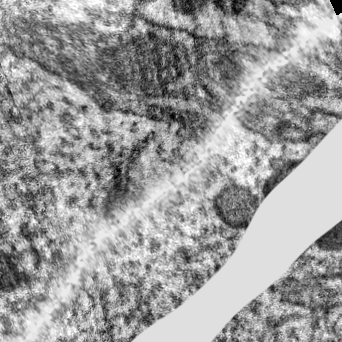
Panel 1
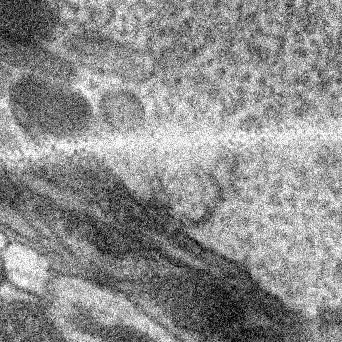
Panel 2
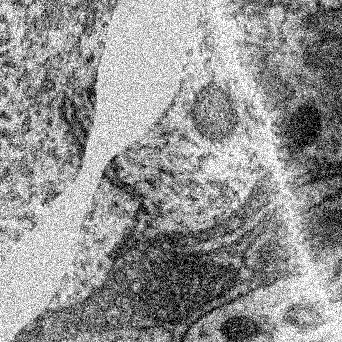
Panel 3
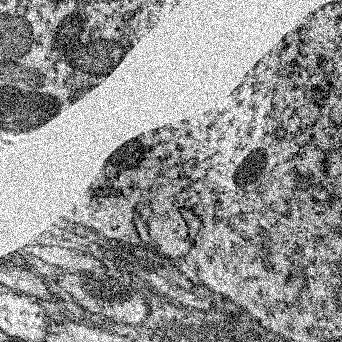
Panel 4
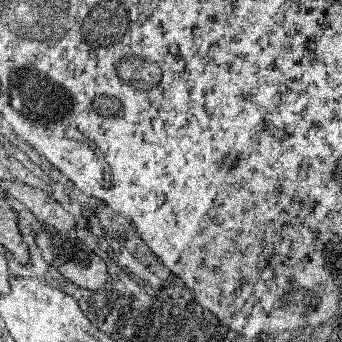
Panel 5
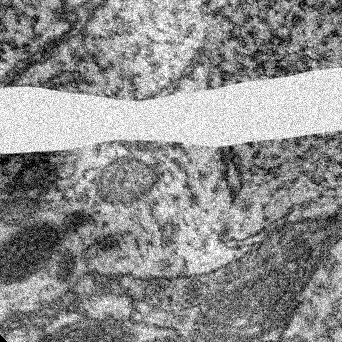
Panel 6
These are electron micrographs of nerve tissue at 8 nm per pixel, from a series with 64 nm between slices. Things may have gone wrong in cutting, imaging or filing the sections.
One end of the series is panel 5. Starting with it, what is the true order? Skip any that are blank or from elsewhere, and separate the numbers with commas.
5, 4, 2, 1, 3, 6

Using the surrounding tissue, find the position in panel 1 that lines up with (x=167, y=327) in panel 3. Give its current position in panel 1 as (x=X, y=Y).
(x=137, y=34)

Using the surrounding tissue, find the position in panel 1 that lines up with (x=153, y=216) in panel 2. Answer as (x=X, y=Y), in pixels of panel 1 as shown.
(x=194, y=129)

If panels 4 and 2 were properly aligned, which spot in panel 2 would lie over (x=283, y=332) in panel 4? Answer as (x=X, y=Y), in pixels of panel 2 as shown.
(x=282, y=296)

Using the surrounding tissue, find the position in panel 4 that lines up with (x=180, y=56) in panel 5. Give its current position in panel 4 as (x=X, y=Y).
(x=137, y=21)

